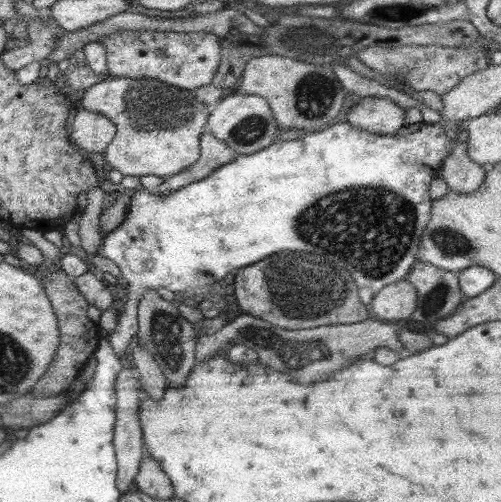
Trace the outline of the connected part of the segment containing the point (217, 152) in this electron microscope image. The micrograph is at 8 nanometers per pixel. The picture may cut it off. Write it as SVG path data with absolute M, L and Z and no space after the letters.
M205 130L200 135L199 159L178 174L165 177L158 187L158 193L155 194L176 192L184 185L201 181L222 165L231 162L234 159L233 155L235 152L224 141Z

